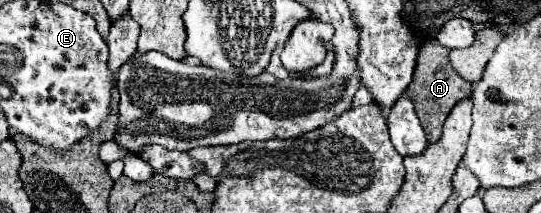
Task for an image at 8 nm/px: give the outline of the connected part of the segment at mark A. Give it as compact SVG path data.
M428 40L418 50L414 80L408 86L408 94L412 96L412 100L416 104L416 114L424 126L424 132L426 132L426 138L430 144L440 140L444 120L450 114L452 106L456 106L456 102L462 102L464 98L470 98L470 94L472 94L472 84L466 82L464 78L460 78L460 74L452 68L452 64L448 60L448 54L450 54L450 50L446 46L442 46L436 40Z

